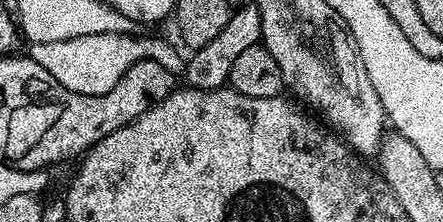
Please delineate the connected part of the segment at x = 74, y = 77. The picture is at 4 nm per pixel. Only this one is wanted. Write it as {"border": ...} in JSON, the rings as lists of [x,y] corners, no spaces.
{"border":[[[99,33],[78,36],[71,40],[34,42],[28,56],[42,65],[63,87],[83,95],[104,95],[118,84],[130,67],[144,59],[154,60],[173,74],[185,69],[184,56],[166,40],[150,36],[134,36],[133,33]]]}

